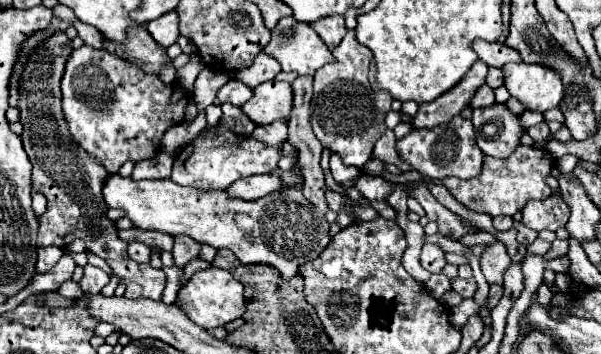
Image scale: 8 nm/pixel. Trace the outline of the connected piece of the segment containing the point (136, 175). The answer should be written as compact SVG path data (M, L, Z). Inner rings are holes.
M159 151L151 161L139 161L131 173L131 179L169 179L173 157L165 151Z

